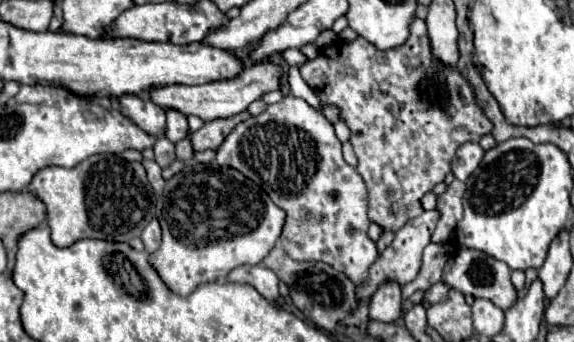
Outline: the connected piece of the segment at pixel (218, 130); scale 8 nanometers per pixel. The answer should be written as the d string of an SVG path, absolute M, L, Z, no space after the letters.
M241 112L237 116L231 116L229 120L211 120L211 122L205 122L203 128L199 128L197 132L191 134L191 146L195 152L199 150L217 150L221 144L223 144L223 138L243 120L247 120L249 114L247 112Z

